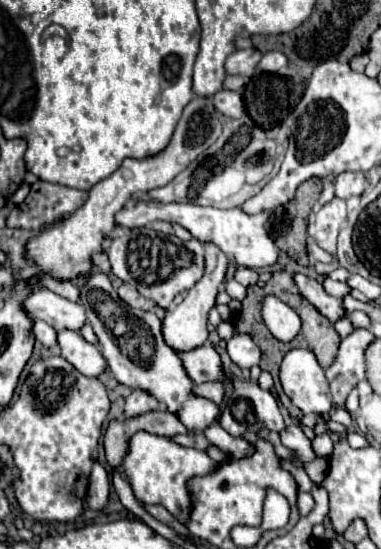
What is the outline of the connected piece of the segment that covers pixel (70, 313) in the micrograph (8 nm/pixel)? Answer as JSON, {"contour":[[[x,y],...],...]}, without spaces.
{"contour":[[[46,288],[32,290],[28,298],[24,298],[22,306],[30,316],[46,320],[56,330],[80,330],[80,326],[86,320],[84,308],[80,304],[74,304]]]}

